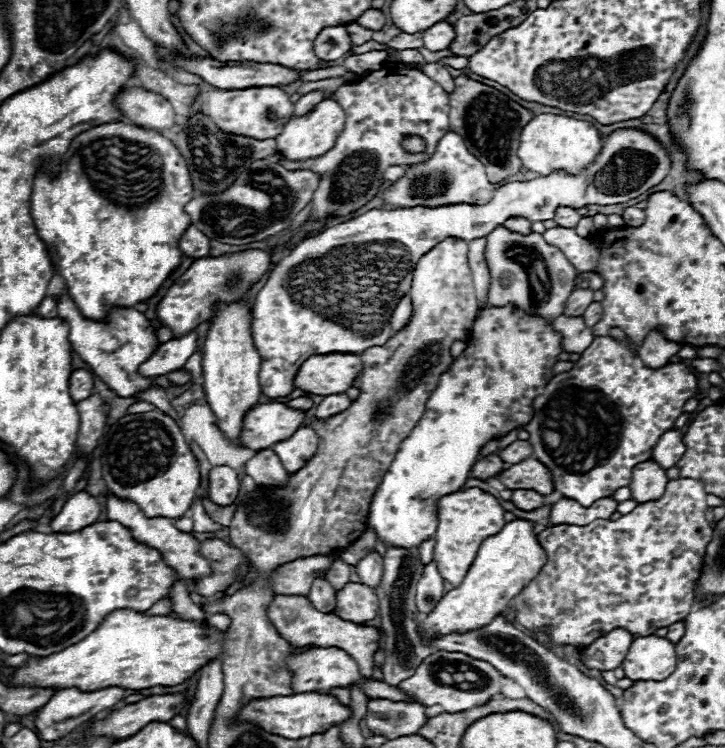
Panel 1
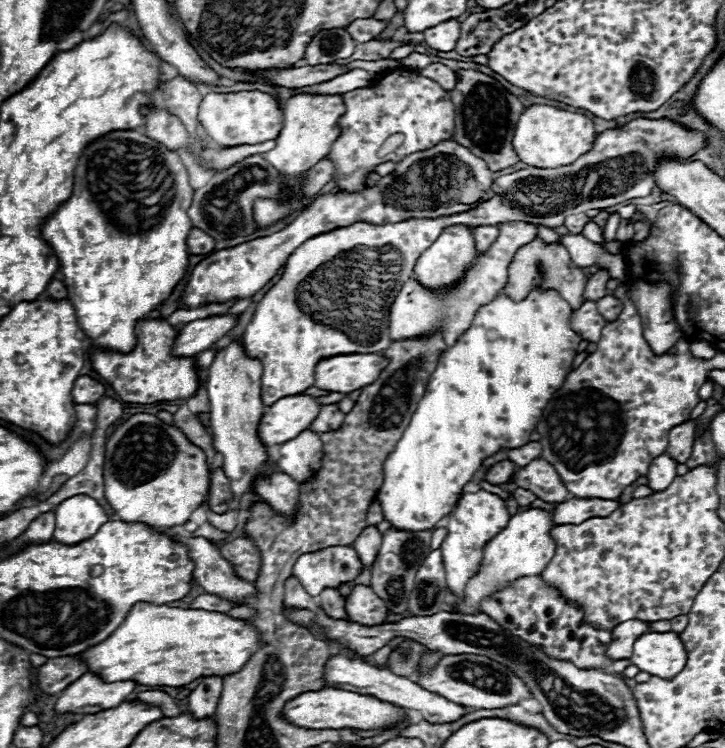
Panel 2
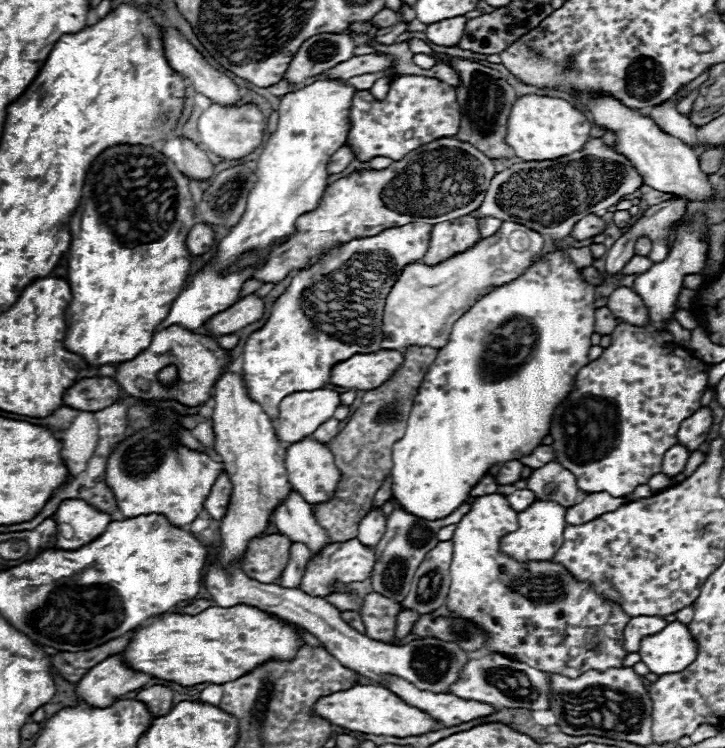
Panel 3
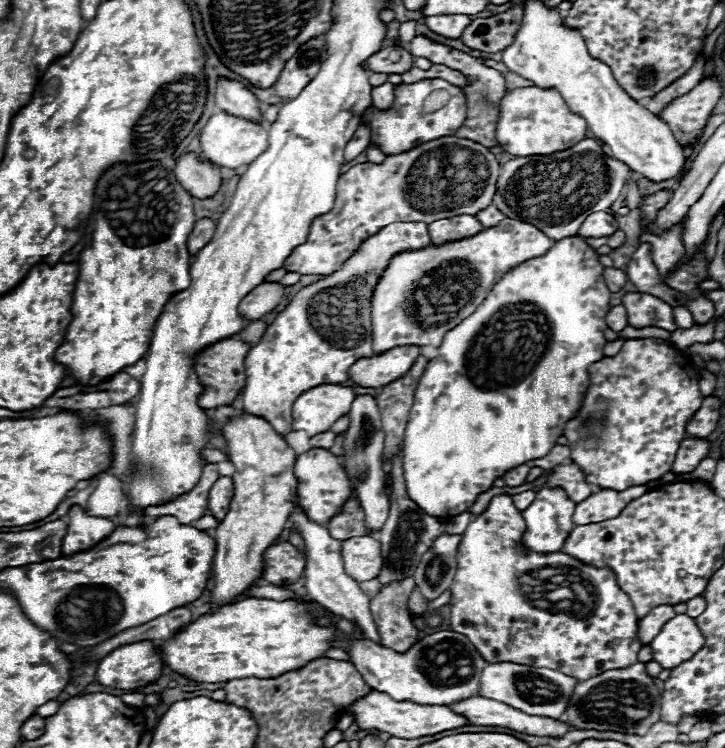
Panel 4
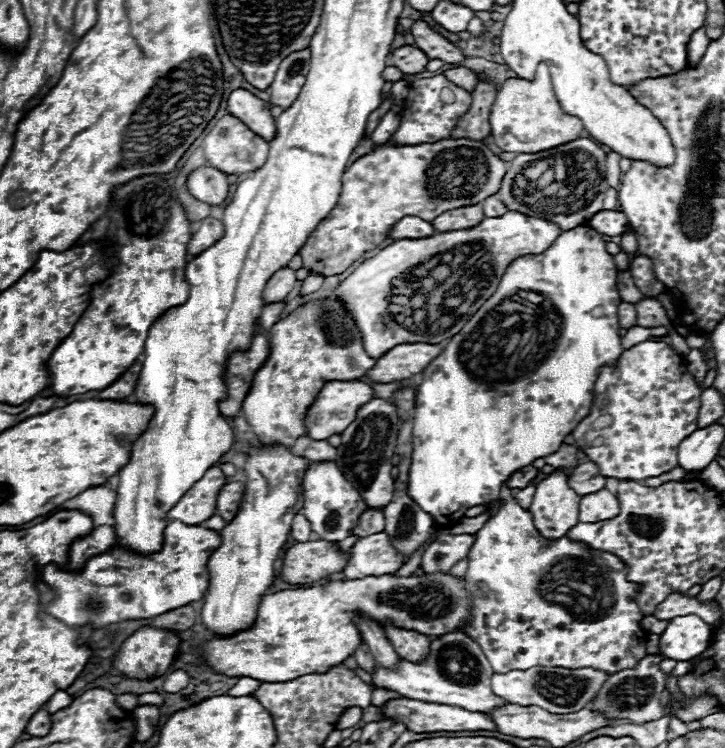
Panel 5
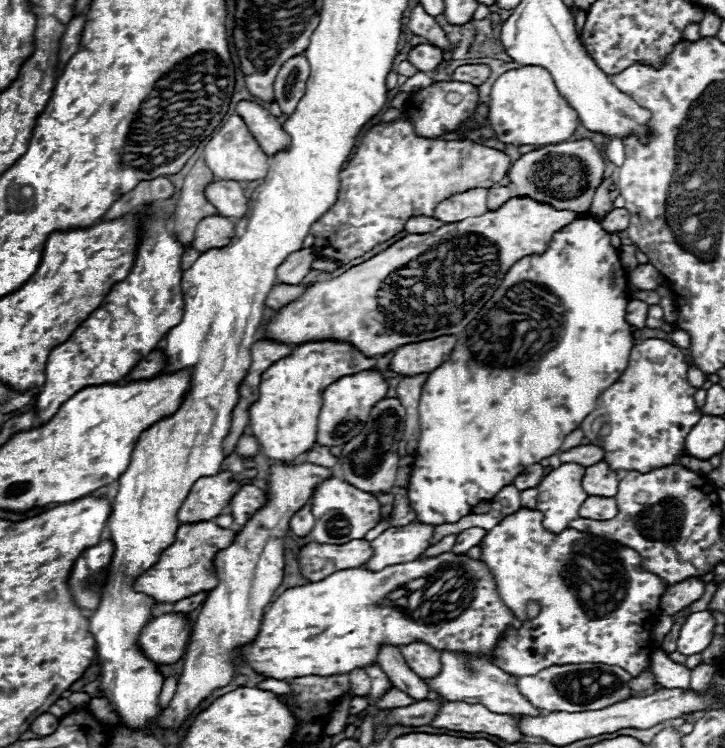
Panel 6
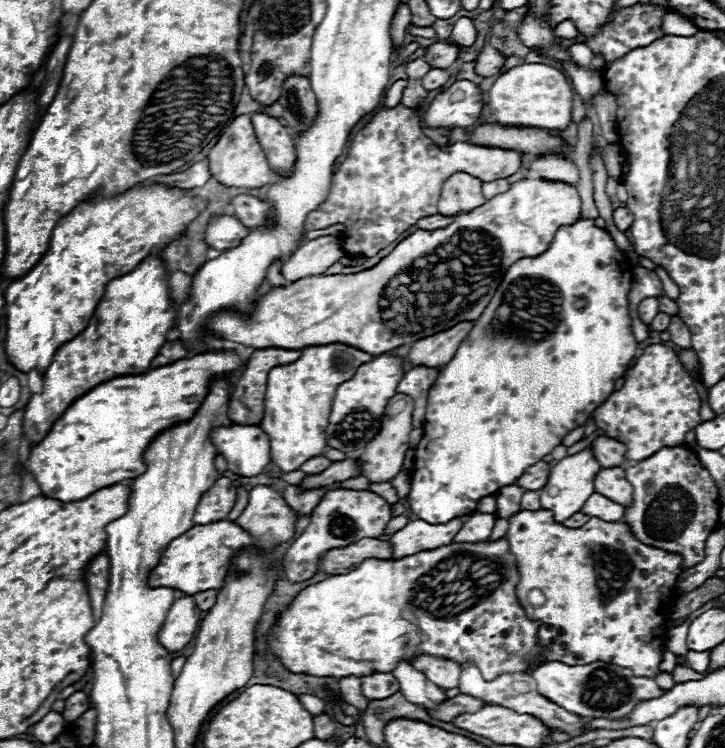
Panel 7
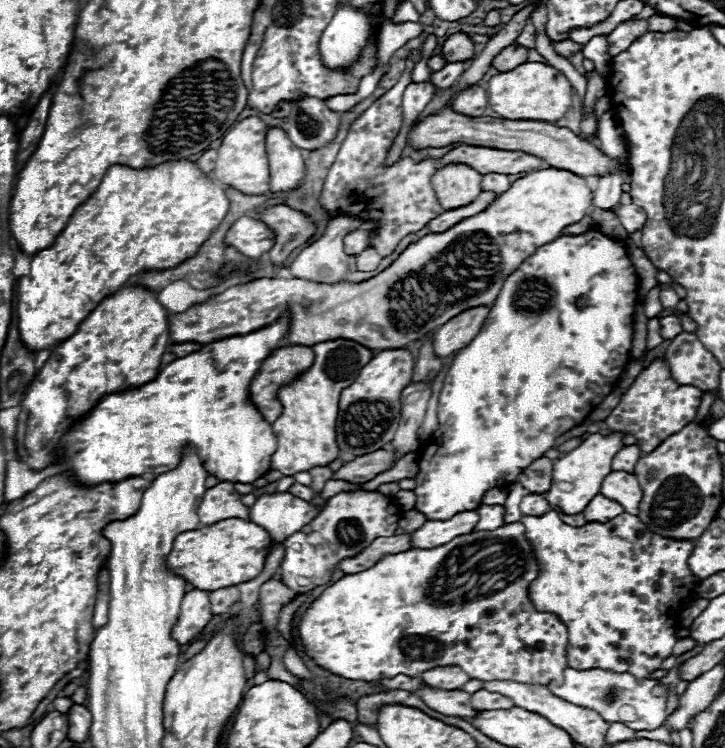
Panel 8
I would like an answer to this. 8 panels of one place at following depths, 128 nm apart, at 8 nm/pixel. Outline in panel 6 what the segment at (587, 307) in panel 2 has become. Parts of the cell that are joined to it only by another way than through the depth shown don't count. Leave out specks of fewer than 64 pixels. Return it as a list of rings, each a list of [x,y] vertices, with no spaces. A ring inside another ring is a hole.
[[[630,300],[626,306],[626,322],[634,328],[644,328],[646,322],[646,312],[648,312],[648,304],[640,302],[640,300]]]

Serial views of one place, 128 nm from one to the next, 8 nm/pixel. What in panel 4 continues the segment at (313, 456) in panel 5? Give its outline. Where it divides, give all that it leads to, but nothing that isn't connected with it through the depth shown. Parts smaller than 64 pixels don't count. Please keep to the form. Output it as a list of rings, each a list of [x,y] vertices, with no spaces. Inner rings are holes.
[[[332,430],[320,432],[320,434],[310,438],[310,448],[326,448],[328,450],[334,444],[334,438],[336,438],[336,434]]]

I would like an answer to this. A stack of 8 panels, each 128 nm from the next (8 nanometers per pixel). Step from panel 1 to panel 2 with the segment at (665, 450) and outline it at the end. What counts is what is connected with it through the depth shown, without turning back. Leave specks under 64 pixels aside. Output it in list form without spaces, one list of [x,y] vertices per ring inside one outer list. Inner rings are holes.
[[[688,420],[668,432],[668,450],[666,454],[674,458],[676,462],[684,464],[690,454],[692,454],[692,444],[694,444],[694,434],[696,434],[696,422]]]

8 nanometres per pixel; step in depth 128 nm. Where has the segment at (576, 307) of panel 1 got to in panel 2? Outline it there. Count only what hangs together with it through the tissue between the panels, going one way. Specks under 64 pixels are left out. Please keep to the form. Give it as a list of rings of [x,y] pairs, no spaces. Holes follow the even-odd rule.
[[[600,270],[594,276],[590,276],[586,282],[586,288],[584,288],[584,302],[590,302],[590,300],[596,302],[602,296],[606,296],[608,294],[608,290],[606,290],[608,280],[610,280],[610,276],[606,270]]]

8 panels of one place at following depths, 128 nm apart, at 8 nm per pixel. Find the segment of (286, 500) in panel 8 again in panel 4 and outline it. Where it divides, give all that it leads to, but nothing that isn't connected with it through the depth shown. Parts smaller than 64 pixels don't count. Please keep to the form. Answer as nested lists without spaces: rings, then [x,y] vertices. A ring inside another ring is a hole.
[[[228,476],[218,478],[214,482],[214,486],[210,488],[210,494],[208,494],[208,512],[218,522],[226,516],[230,500],[232,500],[232,494],[234,494],[234,484],[232,484],[232,478],[228,478]]]

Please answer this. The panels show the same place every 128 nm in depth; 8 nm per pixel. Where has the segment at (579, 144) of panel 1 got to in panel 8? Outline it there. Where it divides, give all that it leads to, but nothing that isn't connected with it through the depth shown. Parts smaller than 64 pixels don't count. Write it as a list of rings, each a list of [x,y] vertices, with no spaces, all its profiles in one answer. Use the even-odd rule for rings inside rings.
[[[524,62],[510,72],[500,72],[488,82],[488,104],[506,120],[540,120],[554,124],[560,120],[572,104],[572,86],[566,76],[542,62]]]

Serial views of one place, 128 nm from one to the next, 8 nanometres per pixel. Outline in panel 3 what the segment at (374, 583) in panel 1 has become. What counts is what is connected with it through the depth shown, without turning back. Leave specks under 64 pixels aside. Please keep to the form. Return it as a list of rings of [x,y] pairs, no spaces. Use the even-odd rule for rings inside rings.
[[[372,508],[372,510],[362,518],[356,538],[358,538],[360,542],[364,542],[364,546],[374,548],[374,546],[380,542],[380,538],[384,536],[384,532],[386,532],[386,518],[384,518],[382,510],[374,510],[374,508]]]

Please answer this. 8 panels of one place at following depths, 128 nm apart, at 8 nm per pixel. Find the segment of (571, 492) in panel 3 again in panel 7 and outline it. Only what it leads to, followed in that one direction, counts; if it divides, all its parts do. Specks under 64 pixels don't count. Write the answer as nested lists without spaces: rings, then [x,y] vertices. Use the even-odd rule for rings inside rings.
[[[626,466],[602,468],[594,478],[594,492],[606,496],[612,502],[626,506],[632,500],[632,486],[624,476]]]

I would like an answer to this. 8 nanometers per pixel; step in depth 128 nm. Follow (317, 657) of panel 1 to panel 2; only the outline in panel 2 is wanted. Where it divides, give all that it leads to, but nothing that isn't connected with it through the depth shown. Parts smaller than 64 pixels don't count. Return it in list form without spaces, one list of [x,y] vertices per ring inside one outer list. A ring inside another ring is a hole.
[[[344,654],[338,656],[330,656],[326,666],[324,666],[324,680],[328,682],[328,688],[340,688],[340,690],[350,690],[356,694],[372,694],[374,698],[380,698],[382,702],[392,702],[396,706],[402,706],[406,710],[416,710],[420,712],[420,716],[432,724],[440,724],[440,722],[454,722],[460,716],[466,714],[466,708],[456,706],[454,702],[448,702],[446,698],[440,698],[438,694],[432,694],[424,688],[420,688],[416,682],[412,682],[410,678],[402,678],[392,674],[390,670],[380,670],[374,668],[358,658],[348,658]]]

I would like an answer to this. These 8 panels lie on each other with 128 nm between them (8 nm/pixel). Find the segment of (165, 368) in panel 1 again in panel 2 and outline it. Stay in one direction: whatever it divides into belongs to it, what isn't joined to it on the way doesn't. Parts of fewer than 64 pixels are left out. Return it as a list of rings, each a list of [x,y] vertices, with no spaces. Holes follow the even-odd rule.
[[[214,316],[186,324],[176,336],[172,356],[186,358],[208,350],[216,340],[220,340],[226,332],[230,332],[234,322],[236,322],[234,316]]]

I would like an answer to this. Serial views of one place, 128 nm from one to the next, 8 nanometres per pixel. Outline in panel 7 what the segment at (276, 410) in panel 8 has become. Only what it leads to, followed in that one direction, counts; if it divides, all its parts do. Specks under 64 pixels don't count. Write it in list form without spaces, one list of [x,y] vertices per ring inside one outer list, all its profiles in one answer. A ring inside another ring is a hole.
[[[284,348],[254,350],[250,354],[240,378],[236,380],[236,388],[234,388],[230,410],[228,410],[230,420],[236,424],[246,424],[244,416],[246,416],[246,408],[250,408],[252,418],[250,418],[248,426],[258,424],[264,414],[268,372],[274,366],[284,366],[284,364],[298,360],[300,354],[302,354],[300,350],[284,350]]]

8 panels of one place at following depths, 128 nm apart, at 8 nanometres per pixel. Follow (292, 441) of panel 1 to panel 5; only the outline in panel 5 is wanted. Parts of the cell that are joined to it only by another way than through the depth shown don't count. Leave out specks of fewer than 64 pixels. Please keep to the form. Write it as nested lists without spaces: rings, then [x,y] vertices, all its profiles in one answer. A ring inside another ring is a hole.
[[[310,462],[308,470],[304,472],[302,494],[304,494],[302,514],[312,524],[312,530],[322,540],[328,542],[348,538],[350,528],[358,522],[358,516],[368,508],[358,490],[344,478],[344,474],[334,462]]]

